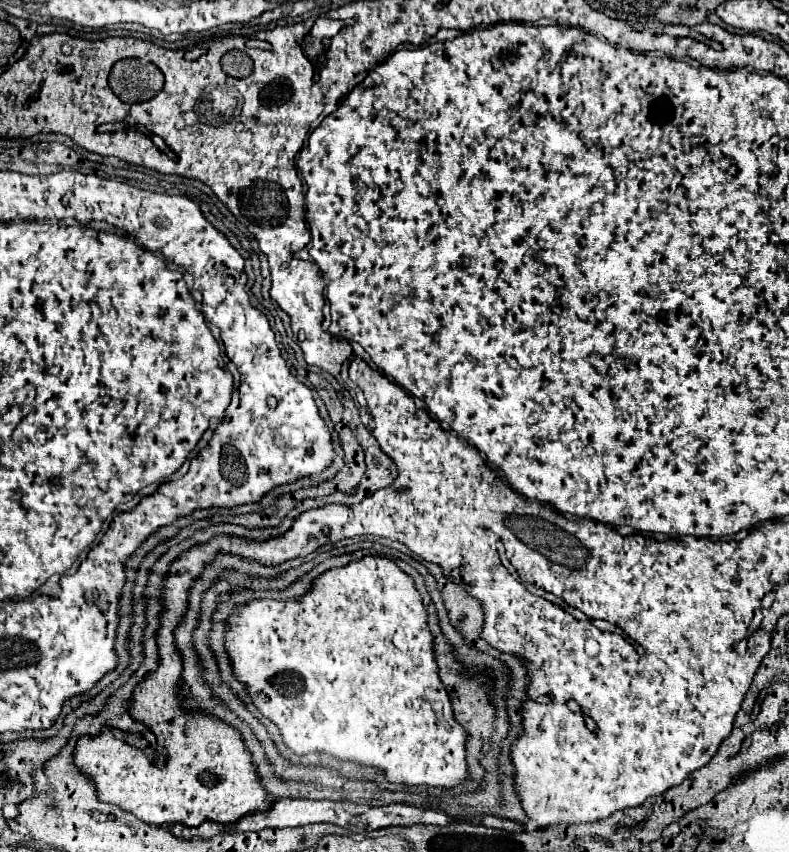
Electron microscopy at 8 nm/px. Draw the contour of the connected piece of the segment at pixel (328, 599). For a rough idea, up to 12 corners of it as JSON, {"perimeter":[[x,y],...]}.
{"perimeter":[[392,560],[254,600],[226,650],[296,754],[456,786],[466,732]]}

